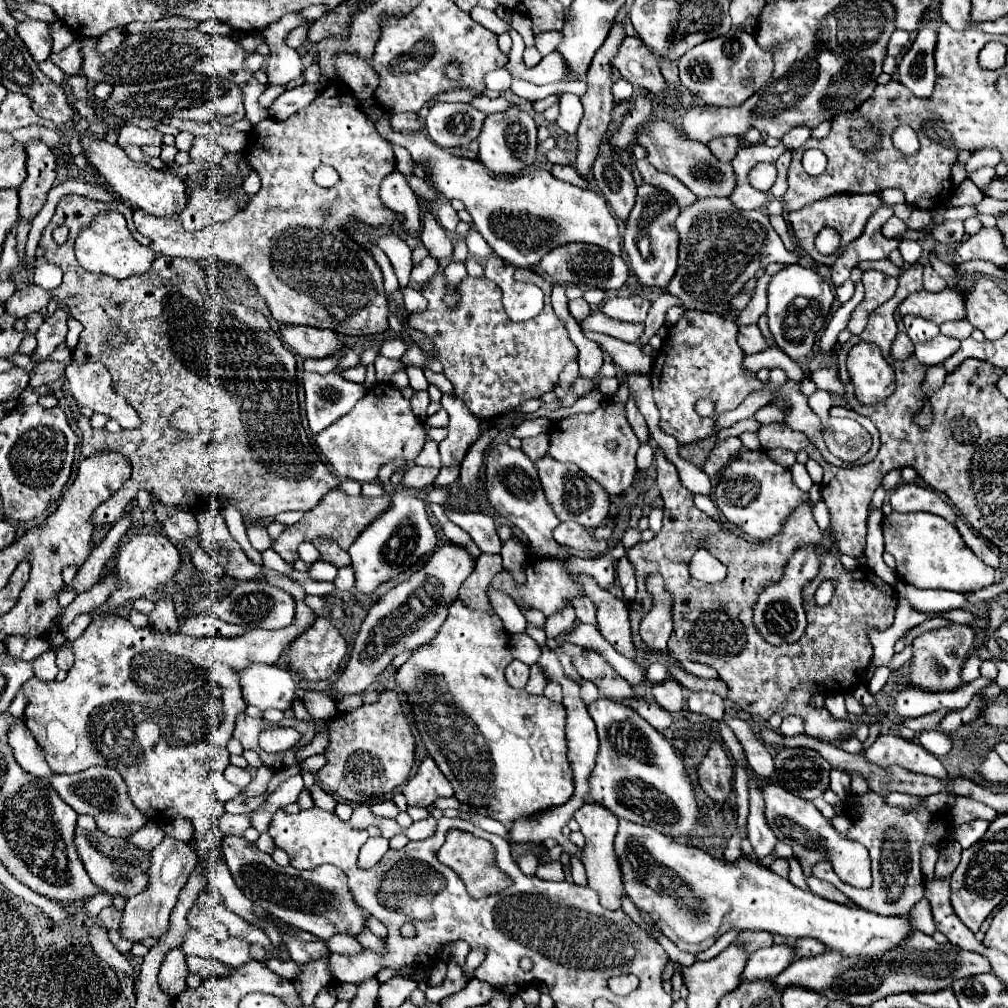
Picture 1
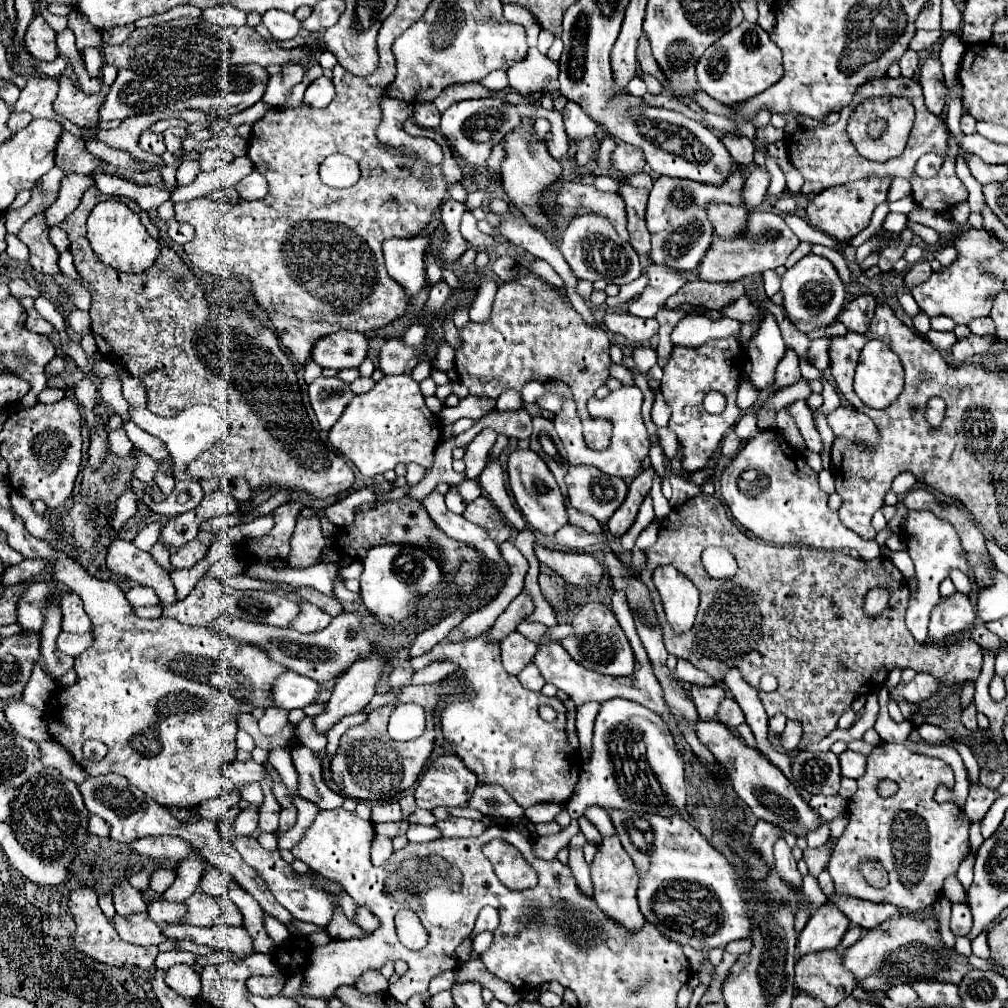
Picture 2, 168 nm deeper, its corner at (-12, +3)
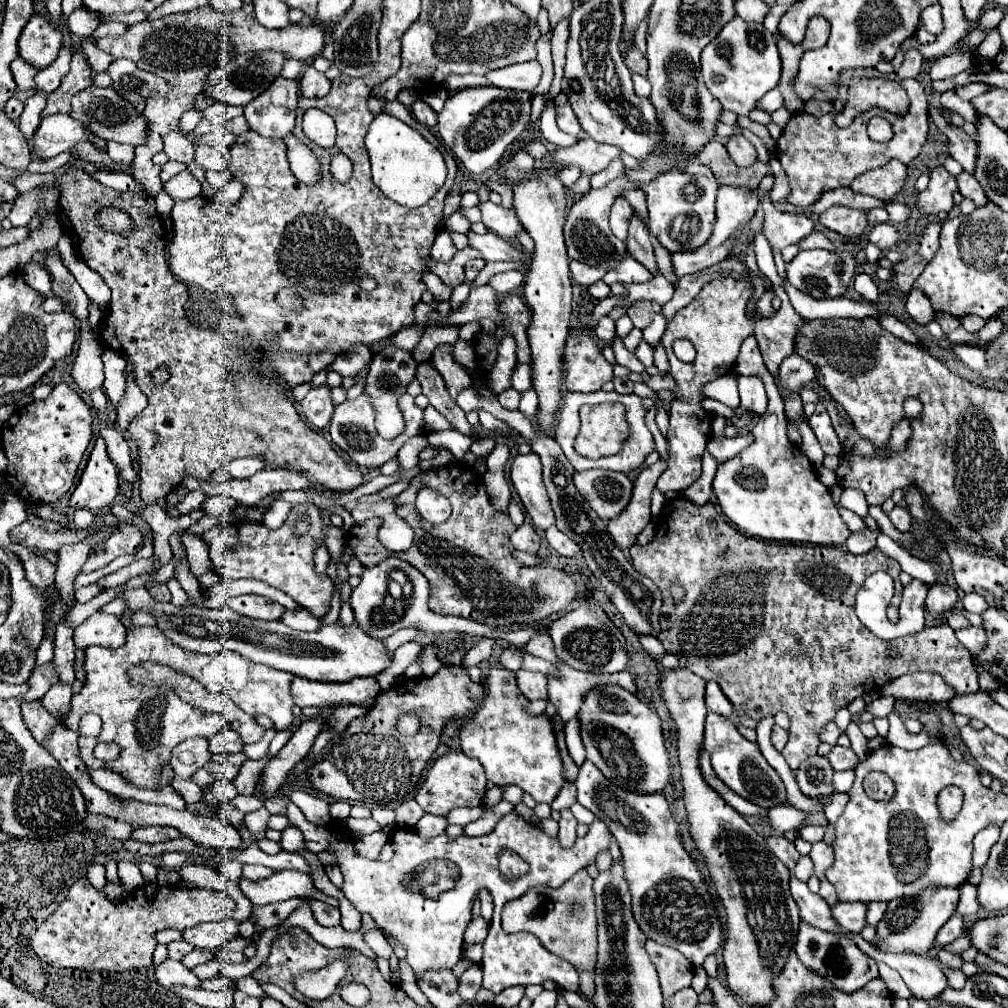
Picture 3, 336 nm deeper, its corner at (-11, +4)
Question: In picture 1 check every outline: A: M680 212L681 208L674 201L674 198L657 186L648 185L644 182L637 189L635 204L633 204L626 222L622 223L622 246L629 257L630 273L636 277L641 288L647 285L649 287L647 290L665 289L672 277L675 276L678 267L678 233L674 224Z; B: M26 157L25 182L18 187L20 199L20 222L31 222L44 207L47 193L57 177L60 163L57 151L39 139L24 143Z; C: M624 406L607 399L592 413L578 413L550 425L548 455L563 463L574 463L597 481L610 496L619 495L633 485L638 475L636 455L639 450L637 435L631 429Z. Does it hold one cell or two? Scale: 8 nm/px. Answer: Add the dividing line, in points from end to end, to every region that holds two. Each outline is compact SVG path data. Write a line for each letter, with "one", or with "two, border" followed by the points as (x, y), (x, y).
A: one
B: one
C: one

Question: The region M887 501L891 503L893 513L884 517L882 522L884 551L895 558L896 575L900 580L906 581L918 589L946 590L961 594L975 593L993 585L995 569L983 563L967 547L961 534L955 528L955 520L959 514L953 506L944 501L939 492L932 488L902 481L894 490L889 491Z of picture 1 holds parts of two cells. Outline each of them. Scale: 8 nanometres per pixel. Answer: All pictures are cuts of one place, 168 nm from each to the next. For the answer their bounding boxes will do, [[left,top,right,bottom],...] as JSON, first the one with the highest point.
[[887,483,956,524],[882,512,995,593]]

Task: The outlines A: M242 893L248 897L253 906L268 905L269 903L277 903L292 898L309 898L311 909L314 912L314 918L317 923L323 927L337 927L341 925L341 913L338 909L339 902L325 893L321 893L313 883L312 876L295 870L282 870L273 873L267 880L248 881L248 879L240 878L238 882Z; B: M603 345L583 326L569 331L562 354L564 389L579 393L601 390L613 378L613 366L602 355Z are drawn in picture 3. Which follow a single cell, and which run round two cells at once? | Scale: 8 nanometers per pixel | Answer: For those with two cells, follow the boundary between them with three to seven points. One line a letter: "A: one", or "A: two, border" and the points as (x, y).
A: two, border (310, 899), (316, 898), (337, 908)
B: one

